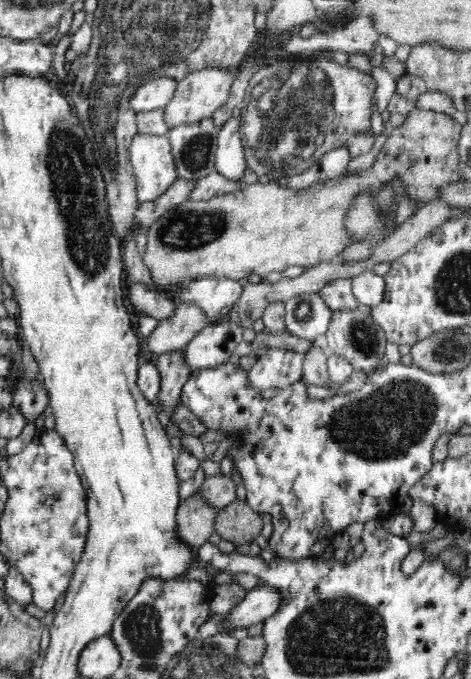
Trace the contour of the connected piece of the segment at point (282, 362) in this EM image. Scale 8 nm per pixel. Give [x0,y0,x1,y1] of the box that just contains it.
[243,347,304,394]

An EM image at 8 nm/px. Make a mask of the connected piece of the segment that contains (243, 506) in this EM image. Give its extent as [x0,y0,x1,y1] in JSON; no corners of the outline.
[215,500,262,544]

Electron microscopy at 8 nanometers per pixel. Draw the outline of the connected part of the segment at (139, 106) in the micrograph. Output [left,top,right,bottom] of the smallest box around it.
[127,78,177,113]

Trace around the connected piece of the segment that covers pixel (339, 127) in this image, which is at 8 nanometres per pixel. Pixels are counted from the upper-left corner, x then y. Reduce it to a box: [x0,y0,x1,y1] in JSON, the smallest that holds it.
[240,55,376,190]

